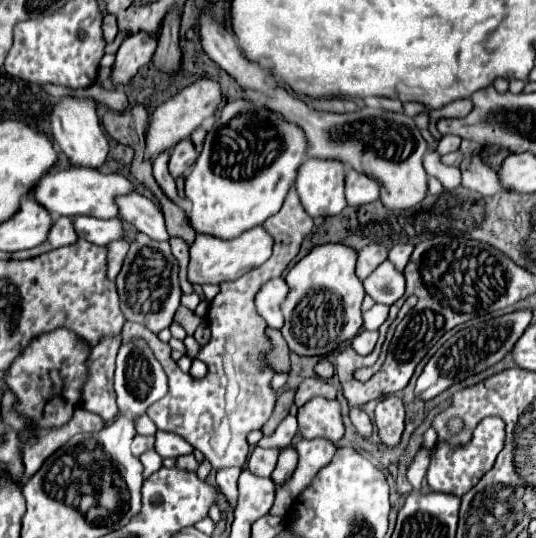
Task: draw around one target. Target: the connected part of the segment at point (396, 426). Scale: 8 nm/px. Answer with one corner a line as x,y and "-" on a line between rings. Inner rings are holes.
386,396
378,402
374,411
374,422
384,444
394,446
404,430
404,404
396,396

